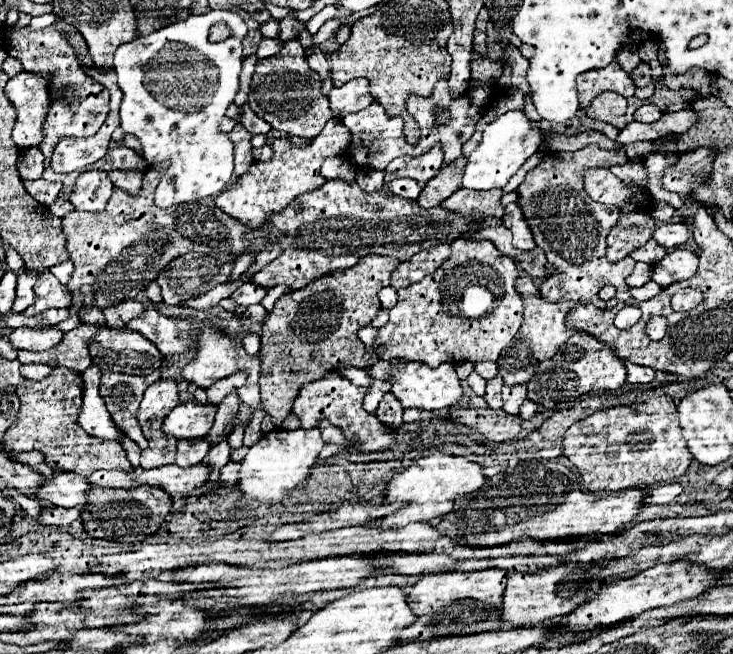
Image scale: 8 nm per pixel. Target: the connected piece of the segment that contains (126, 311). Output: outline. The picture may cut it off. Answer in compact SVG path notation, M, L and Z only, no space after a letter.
M126 299L124 303L118 303L118 305L112 305L112 307L106 307L104 309L104 317L106 317L106 325L112 327L112 329L124 329L128 319L140 315L144 311L144 305L138 303L138 301L132 301L132 299Z

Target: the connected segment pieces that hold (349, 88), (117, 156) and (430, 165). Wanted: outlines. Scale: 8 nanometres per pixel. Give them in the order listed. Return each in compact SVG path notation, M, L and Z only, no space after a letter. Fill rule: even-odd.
M354 79L348 85L342 87L334 87L332 93L328 95L330 99L330 107L334 111L334 117L344 117L346 113L354 113L354 111L362 111L366 109L374 99L368 91L368 81L366 79Z
M110 141L110 147L108 147L108 153L96 161L96 163L86 166L80 170L80 172L89 171L92 169L100 169L104 171L112 171L112 169L144 169L144 159L142 155L138 155L136 151L128 149L122 141Z
M432 147L432 151L420 155L420 159L412 159L412 157L394 159L384 169L384 179L388 183L398 177L408 177L418 183L428 183L438 173L440 167L442 167L442 151L440 147Z

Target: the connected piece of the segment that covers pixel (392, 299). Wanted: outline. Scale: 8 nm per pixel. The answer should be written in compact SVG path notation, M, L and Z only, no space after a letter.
M394 287L380 289L380 303L384 309L392 309L396 305L396 289Z

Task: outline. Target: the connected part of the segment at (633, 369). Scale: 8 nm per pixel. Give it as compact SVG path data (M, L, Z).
M624 361L626 371L628 371L628 383L634 385L648 385L656 379L656 371L650 367L642 367L642 365L634 365L630 361Z

